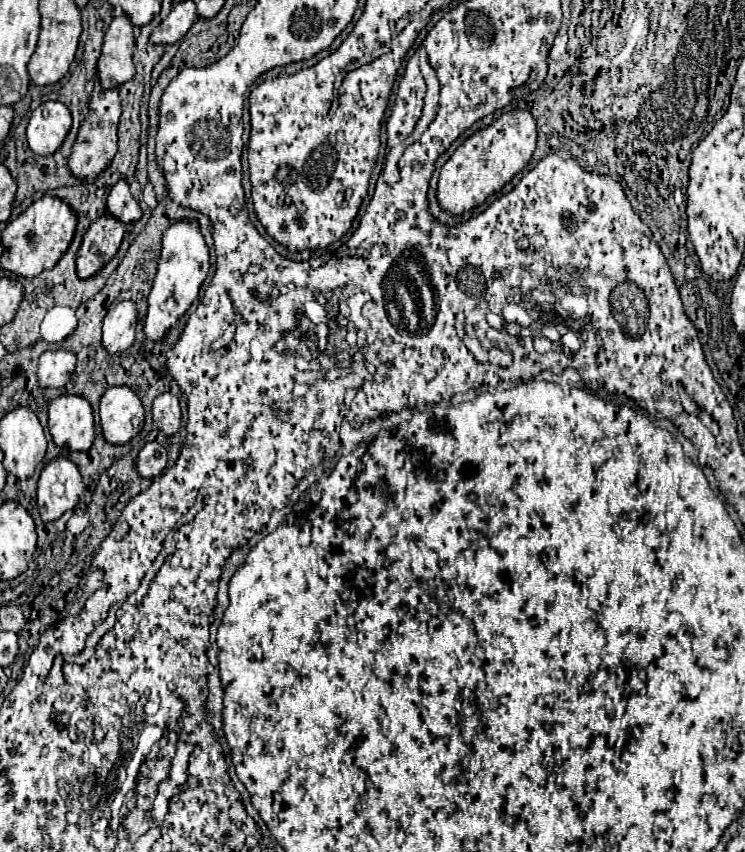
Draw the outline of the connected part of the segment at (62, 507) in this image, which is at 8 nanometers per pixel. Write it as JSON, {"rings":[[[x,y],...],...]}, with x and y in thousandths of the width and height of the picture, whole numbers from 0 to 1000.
{"rings":[[[74,536],[63,543],[50,567],[50,593],[58,612],[74,612],[103,593],[111,576],[109,555],[90,536]]]}

